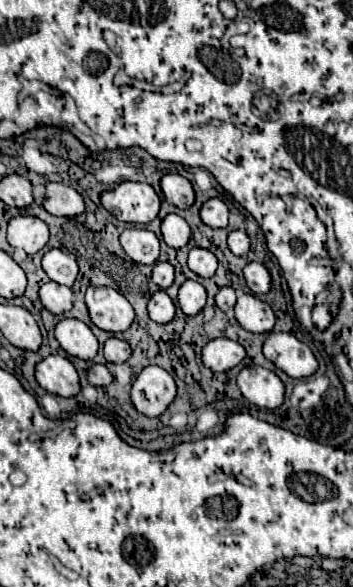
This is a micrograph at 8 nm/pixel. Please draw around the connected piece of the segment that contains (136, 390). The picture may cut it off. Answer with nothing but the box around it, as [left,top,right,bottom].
[131,365,177,417]

